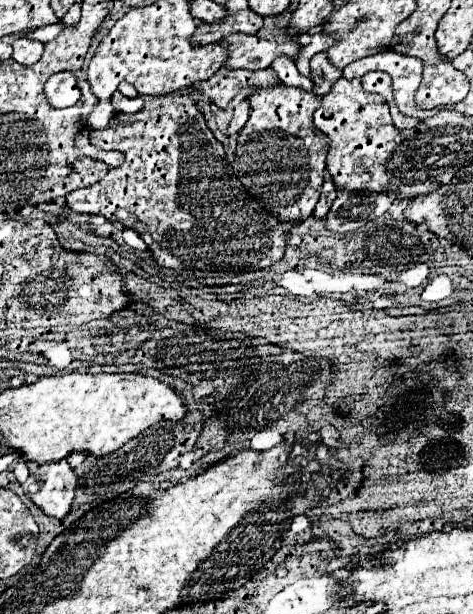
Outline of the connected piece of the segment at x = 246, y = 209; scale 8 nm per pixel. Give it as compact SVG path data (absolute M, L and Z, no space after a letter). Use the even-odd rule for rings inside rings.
M171 92L163 96L147 96L145 106L137 114L117 114L107 128L91 131L91 144L103 150L121 150L125 164L111 168L103 180L93 186L73 190L65 196L75 212L101 214L111 222L135 228L153 252L155 260L167 268L197 270L261 270L283 258L285 234L291 222L279 222L271 214L261 212L259 204L243 190L225 160L223 144L207 128L207 120L197 106L193 92Z

